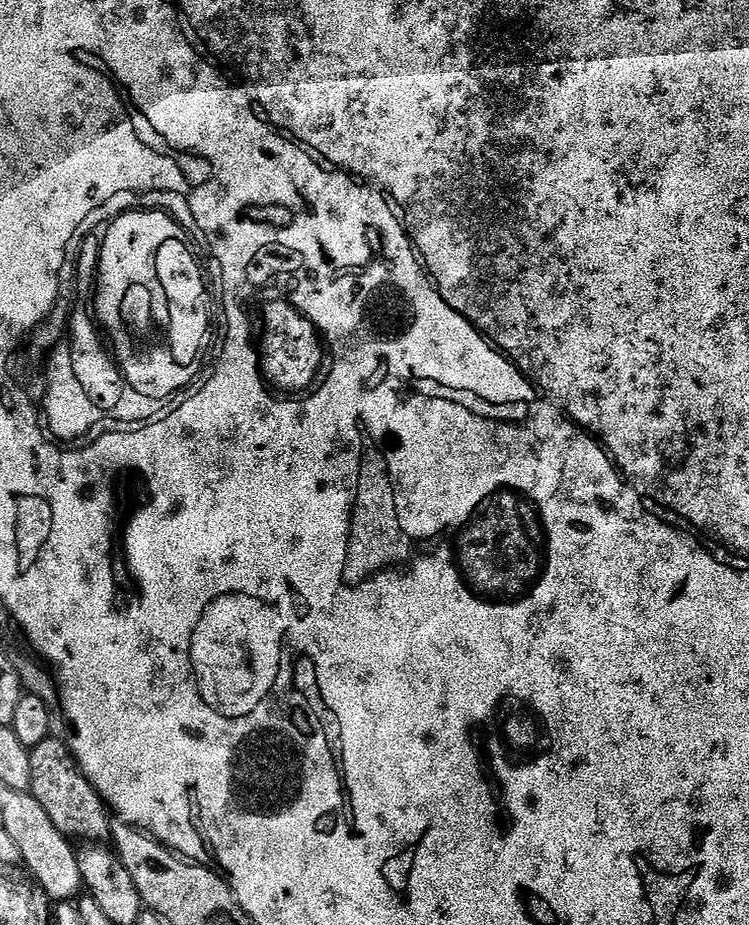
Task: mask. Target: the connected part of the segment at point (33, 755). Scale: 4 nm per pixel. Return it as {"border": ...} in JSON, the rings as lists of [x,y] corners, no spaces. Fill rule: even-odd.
{"border":[[[53,734],[46,742],[30,749],[32,796],[38,798],[42,810],[46,810],[46,815],[50,817],[50,822],[54,822],[54,826],[58,826],[60,833],[69,840],[89,844],[111,841],[113,813],[82,774],[69,741],[59,740],[58,736]]]}

